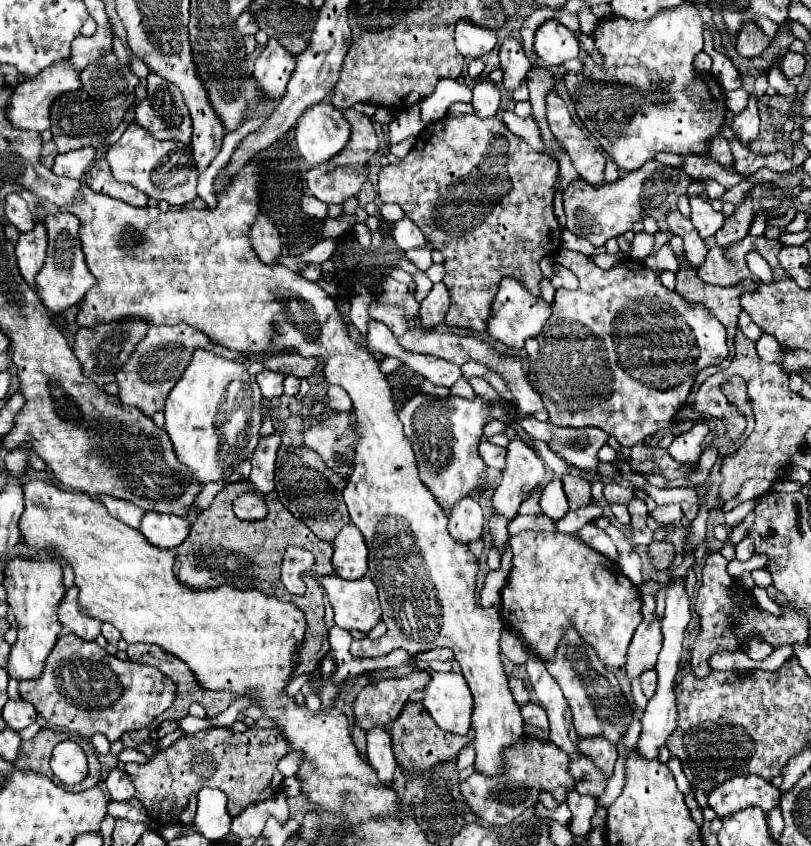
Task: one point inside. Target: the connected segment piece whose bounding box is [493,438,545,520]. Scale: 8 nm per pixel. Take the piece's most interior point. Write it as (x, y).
(524, 470)

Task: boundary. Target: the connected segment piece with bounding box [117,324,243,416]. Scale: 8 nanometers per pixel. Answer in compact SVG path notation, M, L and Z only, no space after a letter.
M179 324L179 326L149 326L147 336L137 344L135 352L131 354L129 362L117 372L117 384L119 384L119 398L125 404L137 406L143 414L153 416L155 412L163 410L165 400L171 392L171 388L177 384L177 380L183 376L183 372L187 370L191 358L193 358L193 350L209 350L209 352L217 352L219 356L225 356L227 360L239 360L243 358L241 352L235 350L227 350L219 344L213 344L205 334L201 334L199 330L187 326L187 324Z

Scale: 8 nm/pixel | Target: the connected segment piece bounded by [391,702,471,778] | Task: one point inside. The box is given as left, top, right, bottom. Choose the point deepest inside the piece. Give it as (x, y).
(419, 745)

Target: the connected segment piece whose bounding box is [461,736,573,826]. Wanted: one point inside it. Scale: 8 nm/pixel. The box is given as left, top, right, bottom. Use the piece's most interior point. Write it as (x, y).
(531, 765)

